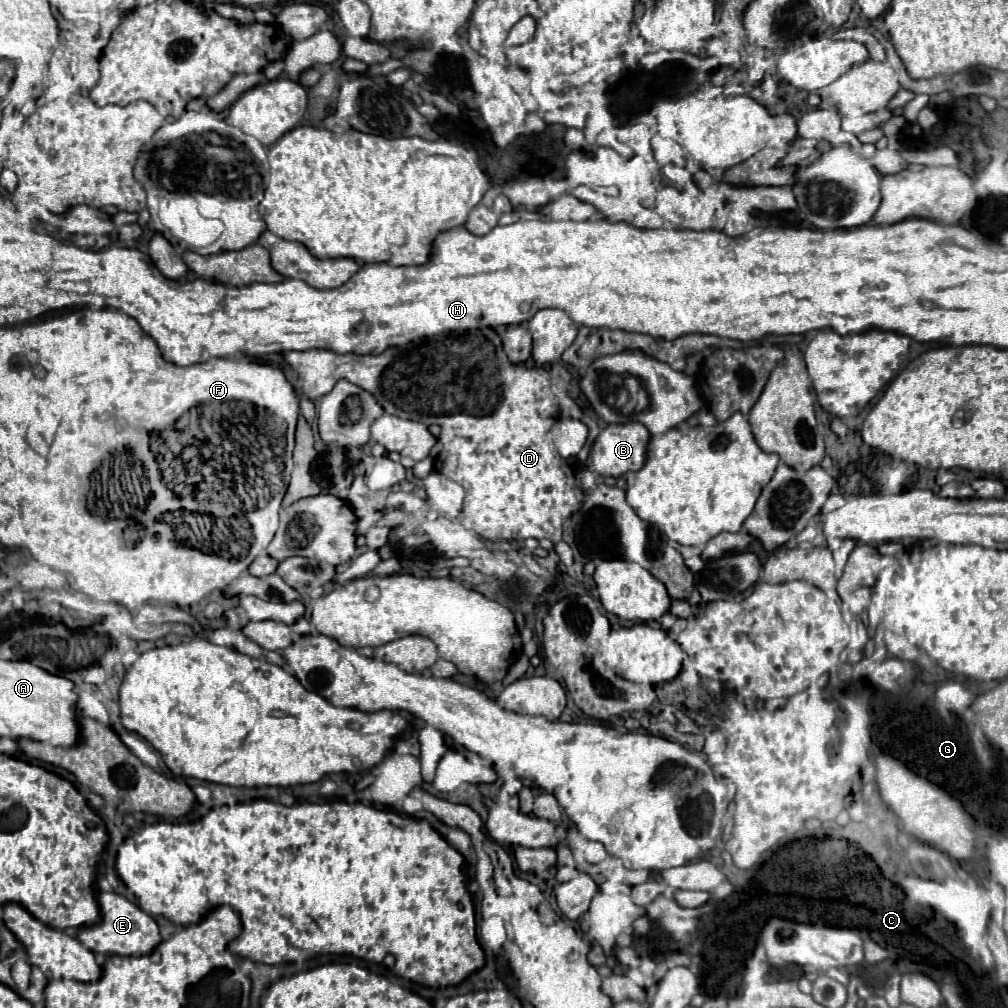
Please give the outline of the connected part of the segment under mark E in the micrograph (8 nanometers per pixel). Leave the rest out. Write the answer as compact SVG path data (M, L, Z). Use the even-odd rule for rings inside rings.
M97 891L97 903L101 911L101 921L95 925L81 927L77 933L77 939L93 953L103 955L147 955L151 953L163 939L159 935L157 923L141 911L135 903L127 901L123 895L117 895L113 891Z

